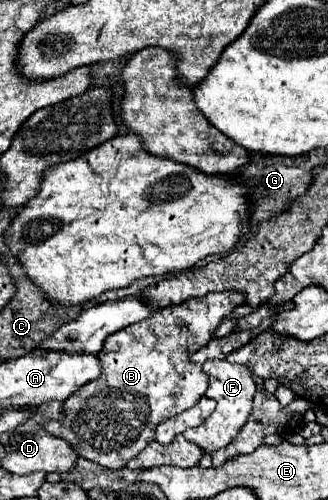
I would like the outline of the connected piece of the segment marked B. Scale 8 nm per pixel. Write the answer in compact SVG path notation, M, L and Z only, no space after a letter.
M225 290L225 292L215 292L215 294L205 294L203 298L191 298L185 300L177 306L167 306L155 312L155 316L135 322L111 336L107 336L105 346L101 350L101 360L103 360L103 376L99 376L97 382L89 382L79 392L71 394L71 406L65 406L65 420L61 422L47 422L43 428L47 432L57 434L73 444L75 452L79 452L81 458L87 458L99 466L117 470L123 468L133 456L137 456L149 442L153 442L155 426L163 422L163 418L179 414L187 408L191 408L207 390L209 386L209 376L203 372L201 364L191 362L189 354L191 350L201 348L211 340L211 334L215 336L227 336L235 330L237 318L235 320L225 320L237 306L245 302L243 292L237 290Z

